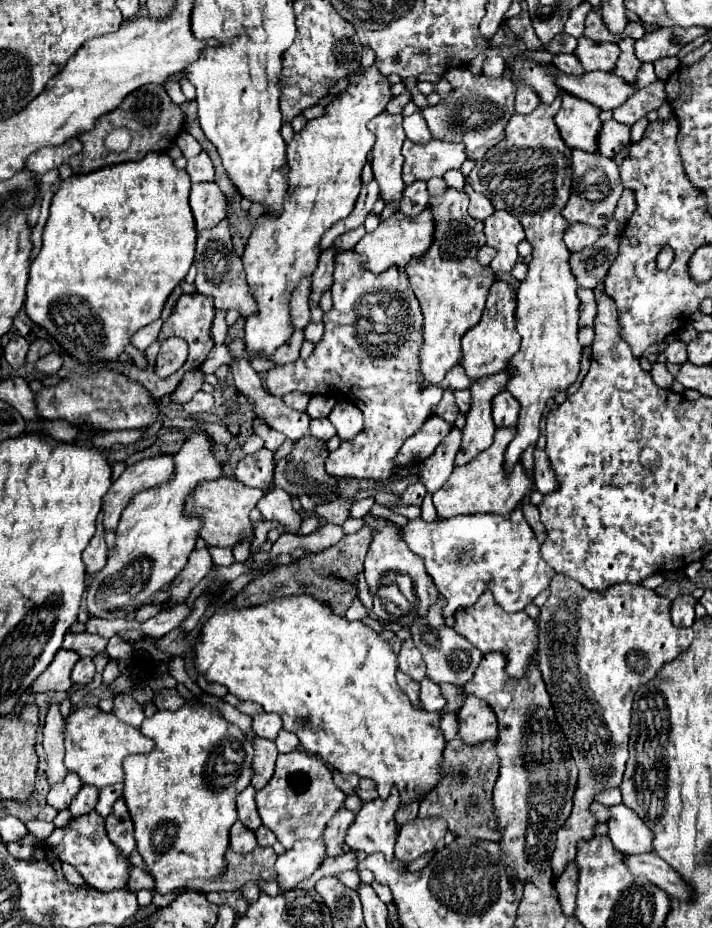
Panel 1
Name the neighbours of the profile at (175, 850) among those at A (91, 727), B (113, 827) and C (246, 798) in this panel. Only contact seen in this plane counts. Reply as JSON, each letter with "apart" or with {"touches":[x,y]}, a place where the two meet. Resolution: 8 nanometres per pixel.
{"A":{"touches":[137,753]},"B":{"touches":[132,822]},"C":{"touches":[236,801]}}

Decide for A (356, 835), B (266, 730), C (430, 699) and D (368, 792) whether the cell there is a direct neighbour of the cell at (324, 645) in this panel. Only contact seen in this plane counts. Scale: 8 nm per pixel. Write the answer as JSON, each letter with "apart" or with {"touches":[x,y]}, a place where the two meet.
{"A":{"touches":[389,794]},"B":{"touches":[276,714]},"C":{"touches":[430,711]},"D":{"touches":[373,781]}}

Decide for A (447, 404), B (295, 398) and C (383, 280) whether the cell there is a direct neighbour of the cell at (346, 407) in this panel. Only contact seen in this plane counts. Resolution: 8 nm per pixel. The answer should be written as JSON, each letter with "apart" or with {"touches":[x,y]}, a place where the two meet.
{"A":"apart","B":"apart","C":{"touches":[361,413]}}

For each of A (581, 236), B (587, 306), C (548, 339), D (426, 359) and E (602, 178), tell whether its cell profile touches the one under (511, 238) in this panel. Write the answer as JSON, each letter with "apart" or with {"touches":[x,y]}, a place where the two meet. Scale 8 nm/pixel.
{"A":"apart","B":"apart","C":{"touches":[515,217]},"D":{"touches":[484,233]},"E":"apart"}

